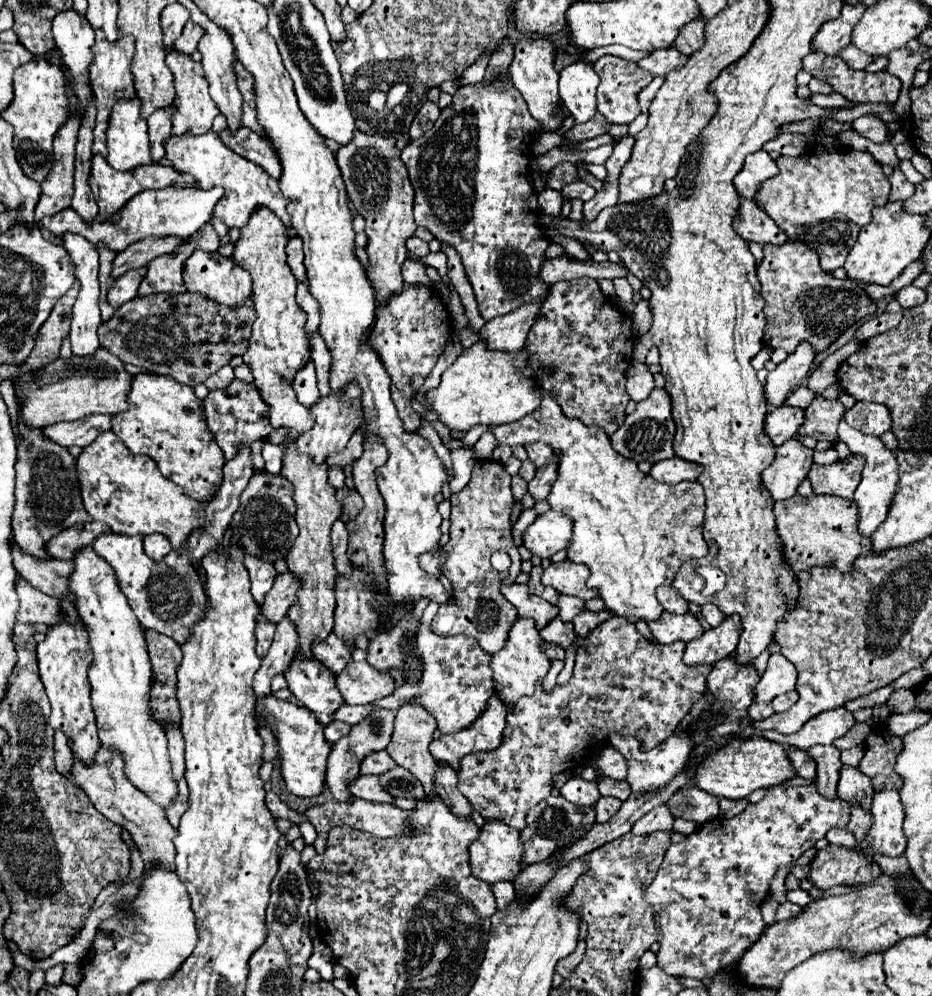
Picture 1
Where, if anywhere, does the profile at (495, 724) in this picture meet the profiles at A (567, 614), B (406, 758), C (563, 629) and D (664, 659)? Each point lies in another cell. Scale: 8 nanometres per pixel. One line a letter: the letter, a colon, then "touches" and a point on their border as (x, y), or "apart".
A: apart
B: touches (430, 752)
C: apart
D: touches (491, 749)

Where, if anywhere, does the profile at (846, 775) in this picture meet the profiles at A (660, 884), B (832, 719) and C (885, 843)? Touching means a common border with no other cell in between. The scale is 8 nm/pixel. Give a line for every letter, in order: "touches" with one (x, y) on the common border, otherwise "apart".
A: touches (843, 799)
B: apart
C: touches (871, 801)

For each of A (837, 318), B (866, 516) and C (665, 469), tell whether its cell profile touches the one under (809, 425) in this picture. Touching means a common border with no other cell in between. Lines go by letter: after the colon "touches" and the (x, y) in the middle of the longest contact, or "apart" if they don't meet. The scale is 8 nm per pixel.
A: apart
B: touches (836, 429)
C: apart

